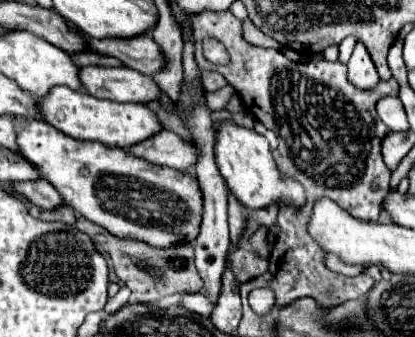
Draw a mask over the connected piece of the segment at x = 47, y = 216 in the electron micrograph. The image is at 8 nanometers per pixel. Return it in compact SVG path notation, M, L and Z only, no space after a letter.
M32 204L30 206L30 214L34 218L40 218L40 220L60 220L60 222L66 222L66 224L74 224L76 222L76 216L74 216L74 210L72 210L70 204L60 204L54 210L42 210L42 208L36 208Z

